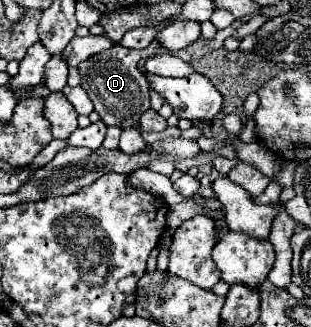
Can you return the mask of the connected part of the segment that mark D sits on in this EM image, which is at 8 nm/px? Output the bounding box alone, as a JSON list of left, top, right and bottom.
[77,43,149,127]

